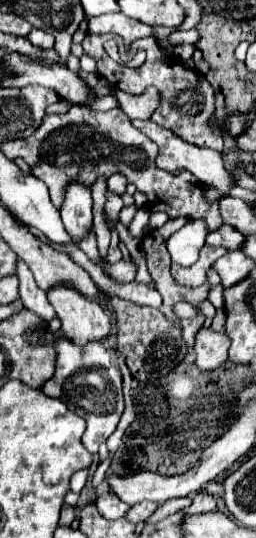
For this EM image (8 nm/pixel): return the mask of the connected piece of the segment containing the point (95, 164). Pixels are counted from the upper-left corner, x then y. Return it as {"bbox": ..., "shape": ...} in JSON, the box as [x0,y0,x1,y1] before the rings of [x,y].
{"bbox":[21,106,223,232],"shape":[[[73,106],[67,114],[49,114],[49,118],[43,120],[35,134],[25,140],[21,158],[33,168],[33,174],[47,184],[51,202],[57,208],[61,208],[67,182],[77,180],[91,186],[99,176],[121,172],[131,184],[137,186],[139,192],[149,198],[151,210],[161,210],[161,206],[155,204],[169,200],[169,218],[191,216],[193,220],[203,220],[207,232],[221,228],[223,218],[219,214],[219,204],[211,204],[205,198],[205,188],[201,186],[201,182],[197,182],[197,178],[189,172],[169,174],[165,170],[159,170],[155,166],[157,152],[157,144],[151,142],[143,132],[139,132],[125,112],[93,112],[91,108]]]}

